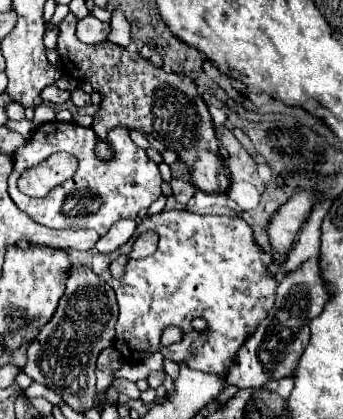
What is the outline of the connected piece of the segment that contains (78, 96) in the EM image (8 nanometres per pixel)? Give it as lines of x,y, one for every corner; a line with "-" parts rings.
75,88
71,92
71,102
77,106
77,108
85,108
85,106
91,106
91,96
85,94
81,88

